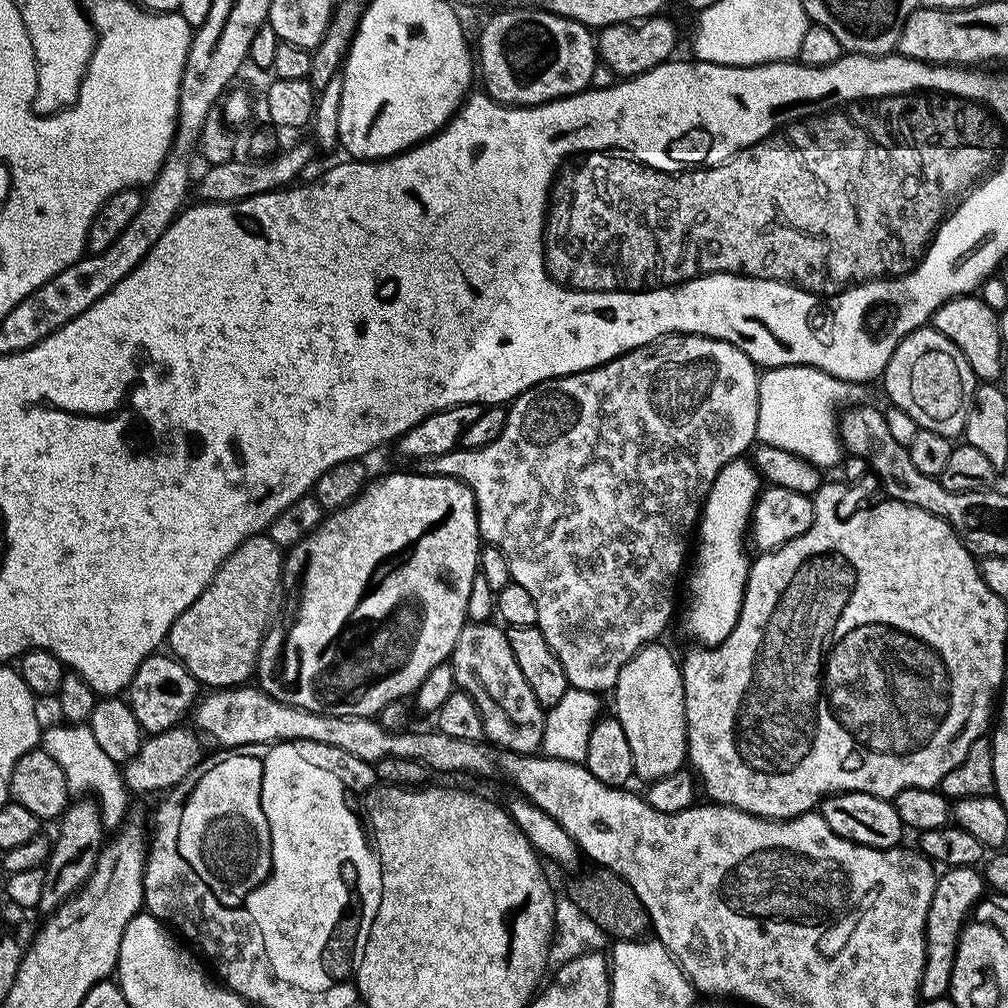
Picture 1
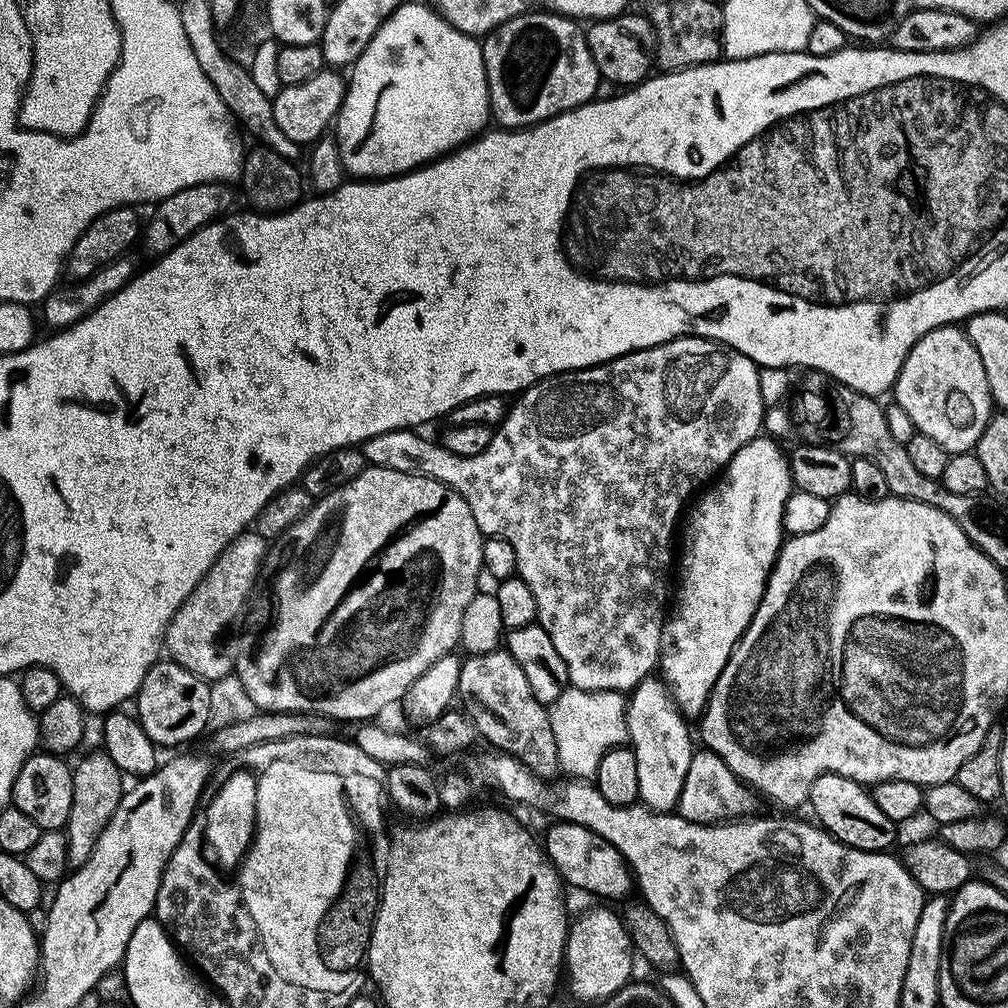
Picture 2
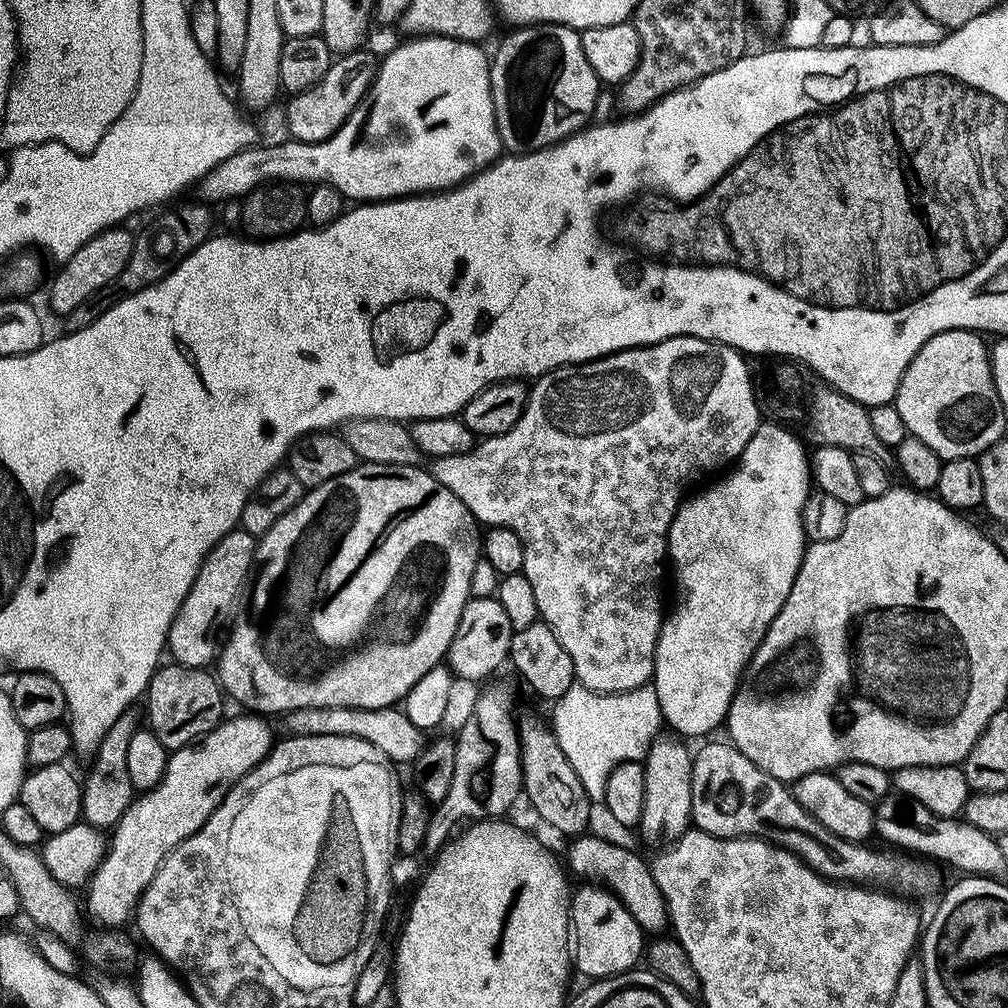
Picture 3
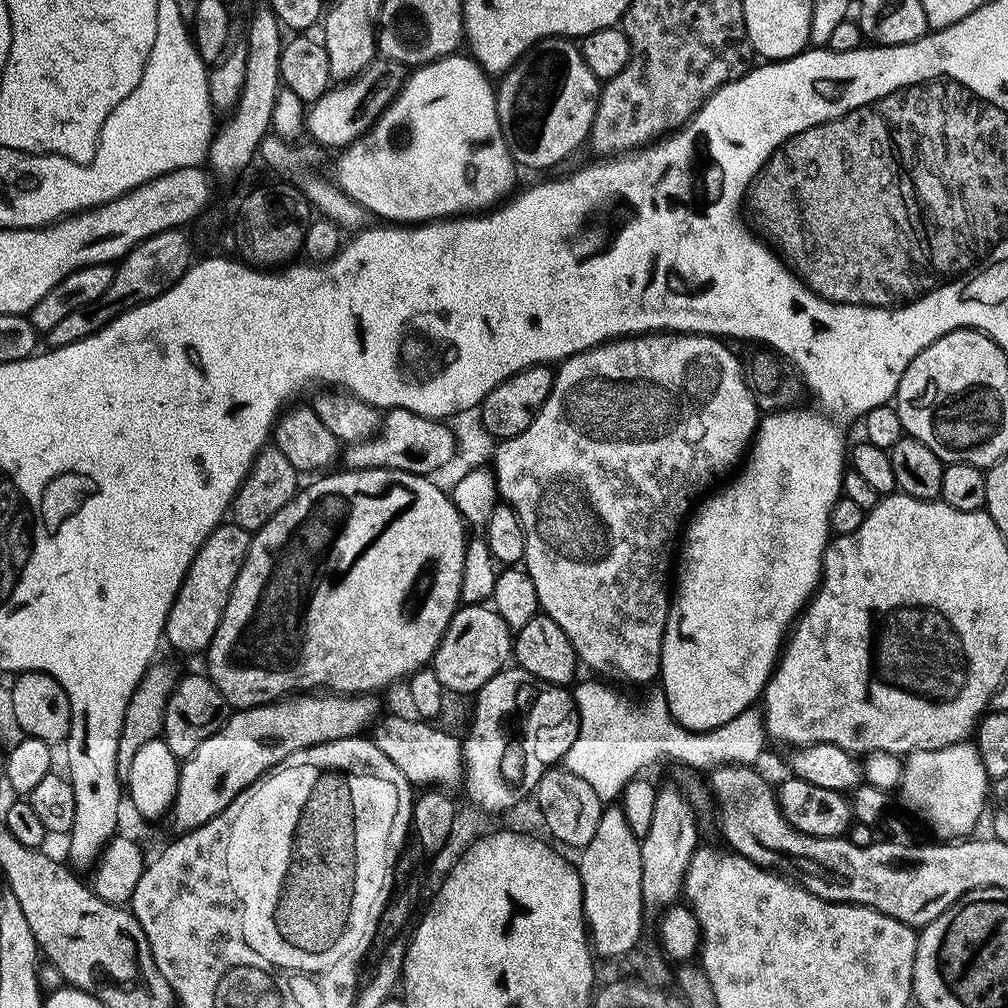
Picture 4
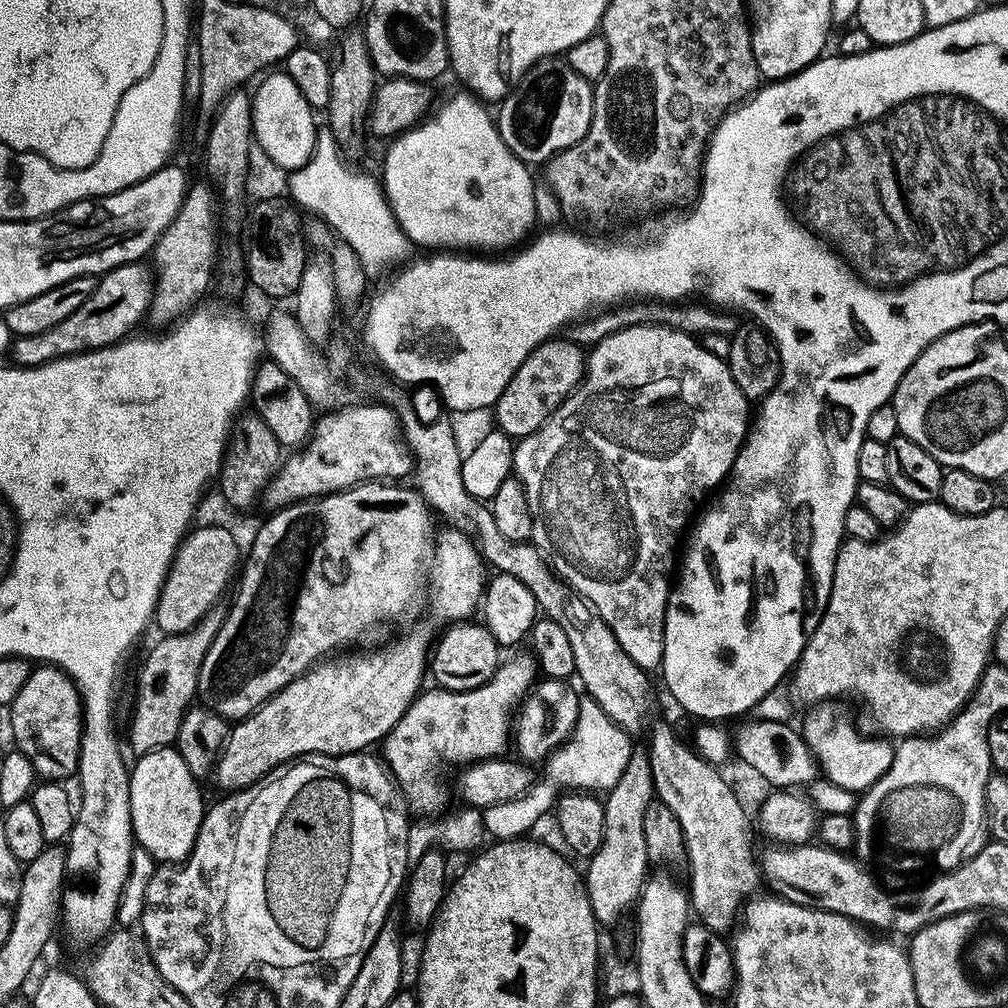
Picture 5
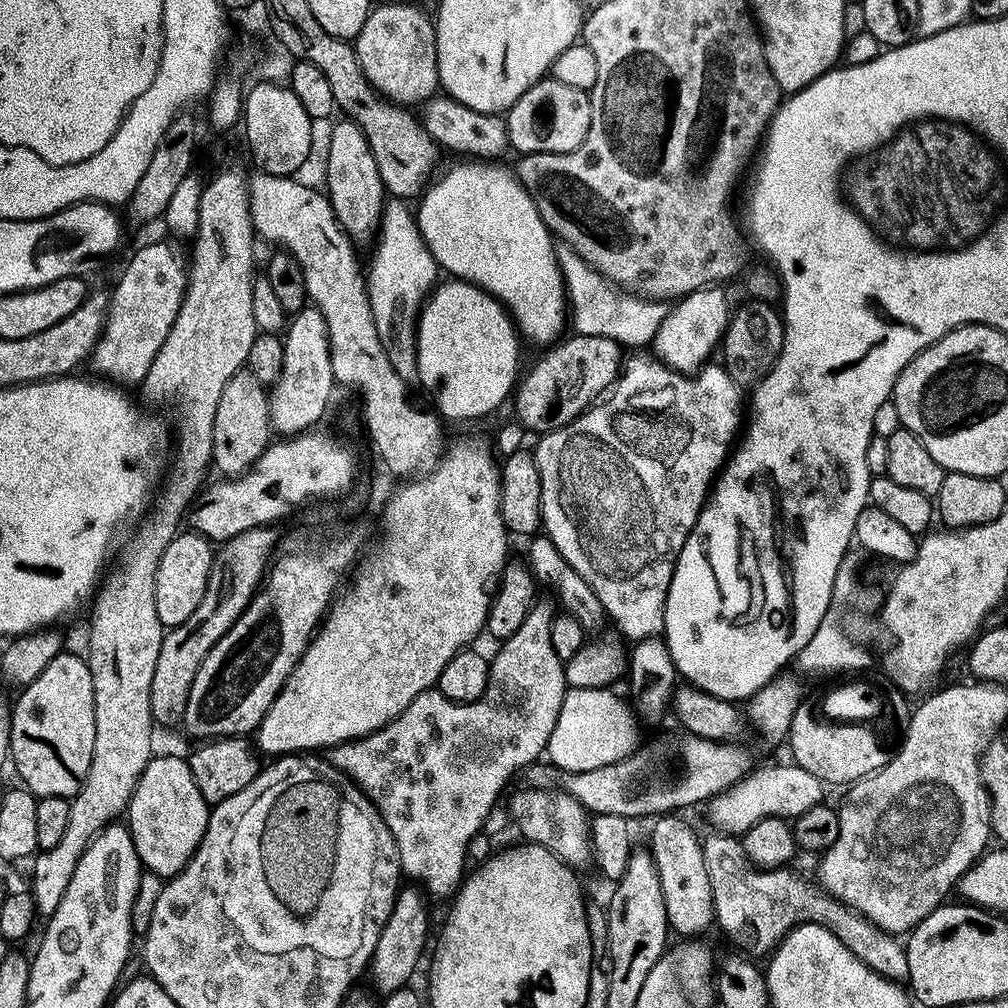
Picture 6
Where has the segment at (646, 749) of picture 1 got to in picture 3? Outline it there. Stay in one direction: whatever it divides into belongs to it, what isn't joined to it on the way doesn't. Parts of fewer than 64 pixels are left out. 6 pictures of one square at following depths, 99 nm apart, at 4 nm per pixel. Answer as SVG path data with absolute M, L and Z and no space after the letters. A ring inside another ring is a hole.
M683 739L652 741L647 756L642 763L646 778L646 802L642 810L642 818L638 825L646 839L656 846L664 846L677 840L684 832L689 831L692 824L692 757L693 753Z

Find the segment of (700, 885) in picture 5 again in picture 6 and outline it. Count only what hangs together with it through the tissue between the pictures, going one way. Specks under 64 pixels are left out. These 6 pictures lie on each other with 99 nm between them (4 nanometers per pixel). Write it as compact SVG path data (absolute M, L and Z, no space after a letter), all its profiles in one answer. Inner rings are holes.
M713 831L713 836L704 836L704 857L706 870L710 873L710 888L714 894L715 923L745 953L753 957L763 957L775 949L778 941L793 925L823 924L870 970L882 974L888 980L902 982L909 974L908 949L899 935L884 932L874 922L870 922L861 912L847 908L841 900L803 884L791 871L791 867L765 870L757 868L748 856L743 843L735 835L725 835L723 831Z

